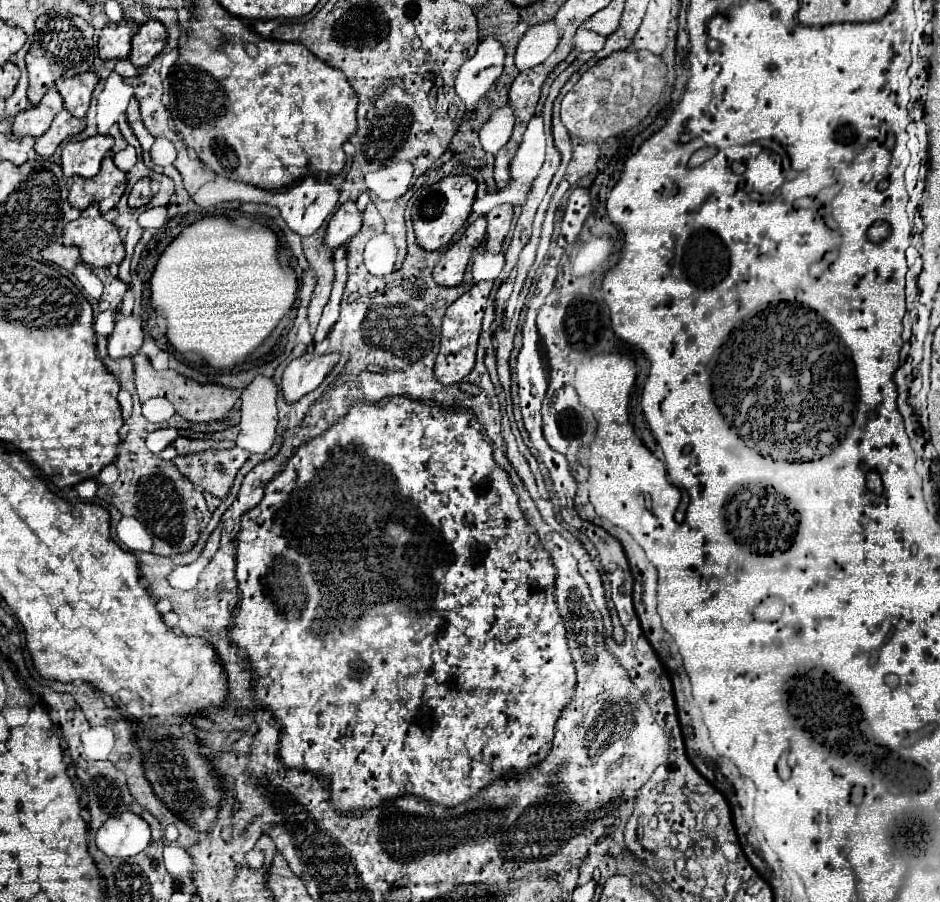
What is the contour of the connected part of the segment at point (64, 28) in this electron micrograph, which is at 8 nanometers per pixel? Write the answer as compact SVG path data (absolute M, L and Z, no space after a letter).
M42 14L36 20L36 34L26 54L28 66L28 100L36 106L42 96L54 88L58 78L88 72L94 62L94 28L76 14Z

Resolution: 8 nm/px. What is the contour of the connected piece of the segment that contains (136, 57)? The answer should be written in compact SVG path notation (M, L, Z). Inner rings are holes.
M148 20L140 26L138 34L132 38L132 50L130 50L130 62L134 66L148 66L154 56L162 52L166 46L166 28L158 20Z

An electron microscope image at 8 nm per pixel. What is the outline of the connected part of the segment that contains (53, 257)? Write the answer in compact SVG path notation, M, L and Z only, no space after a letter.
M60 242L48 244L40 254L42 254L44 262L62 266L66 270L72 270L80 262L80 250L76 250L74 246L64 246Z

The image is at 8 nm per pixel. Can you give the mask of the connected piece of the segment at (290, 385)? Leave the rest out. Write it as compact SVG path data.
M304 352L302 356L294 358L282 376L282 392L288 402L296 402L302 396L316 390L322 380L334 370L338 364L340 354L338 352Z

